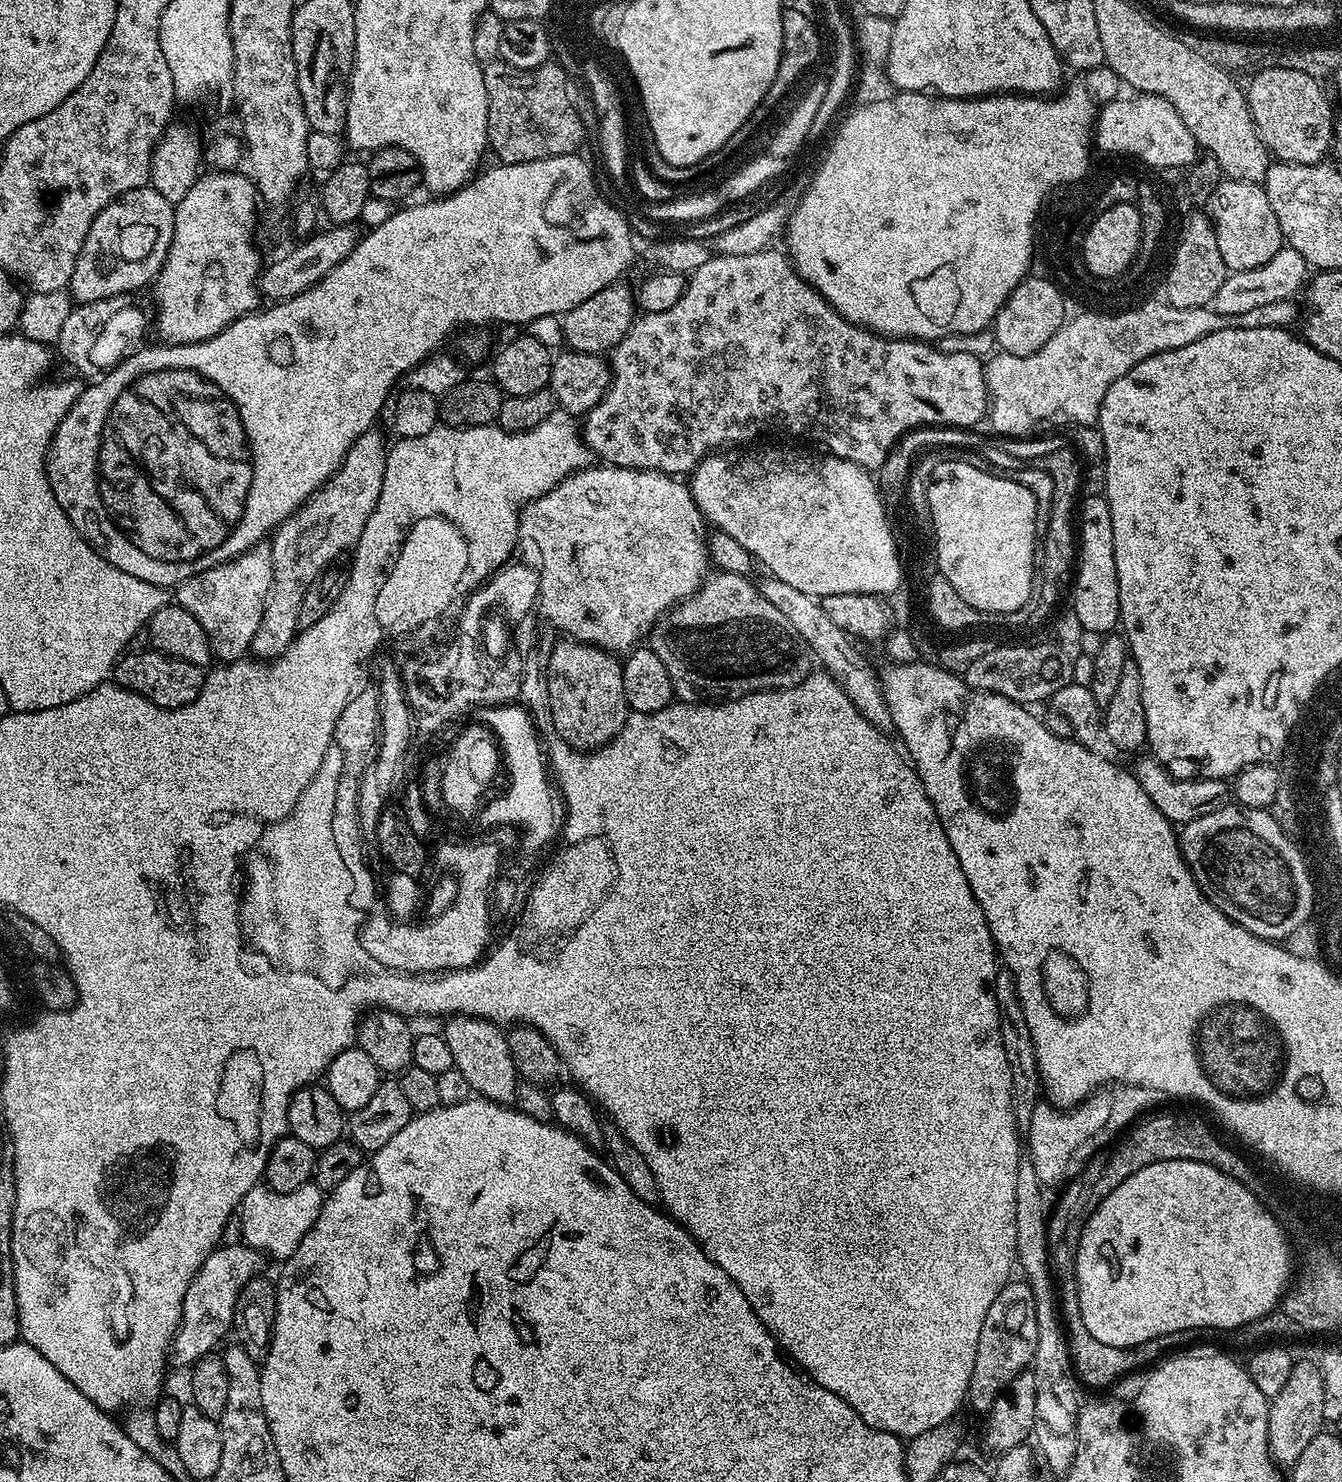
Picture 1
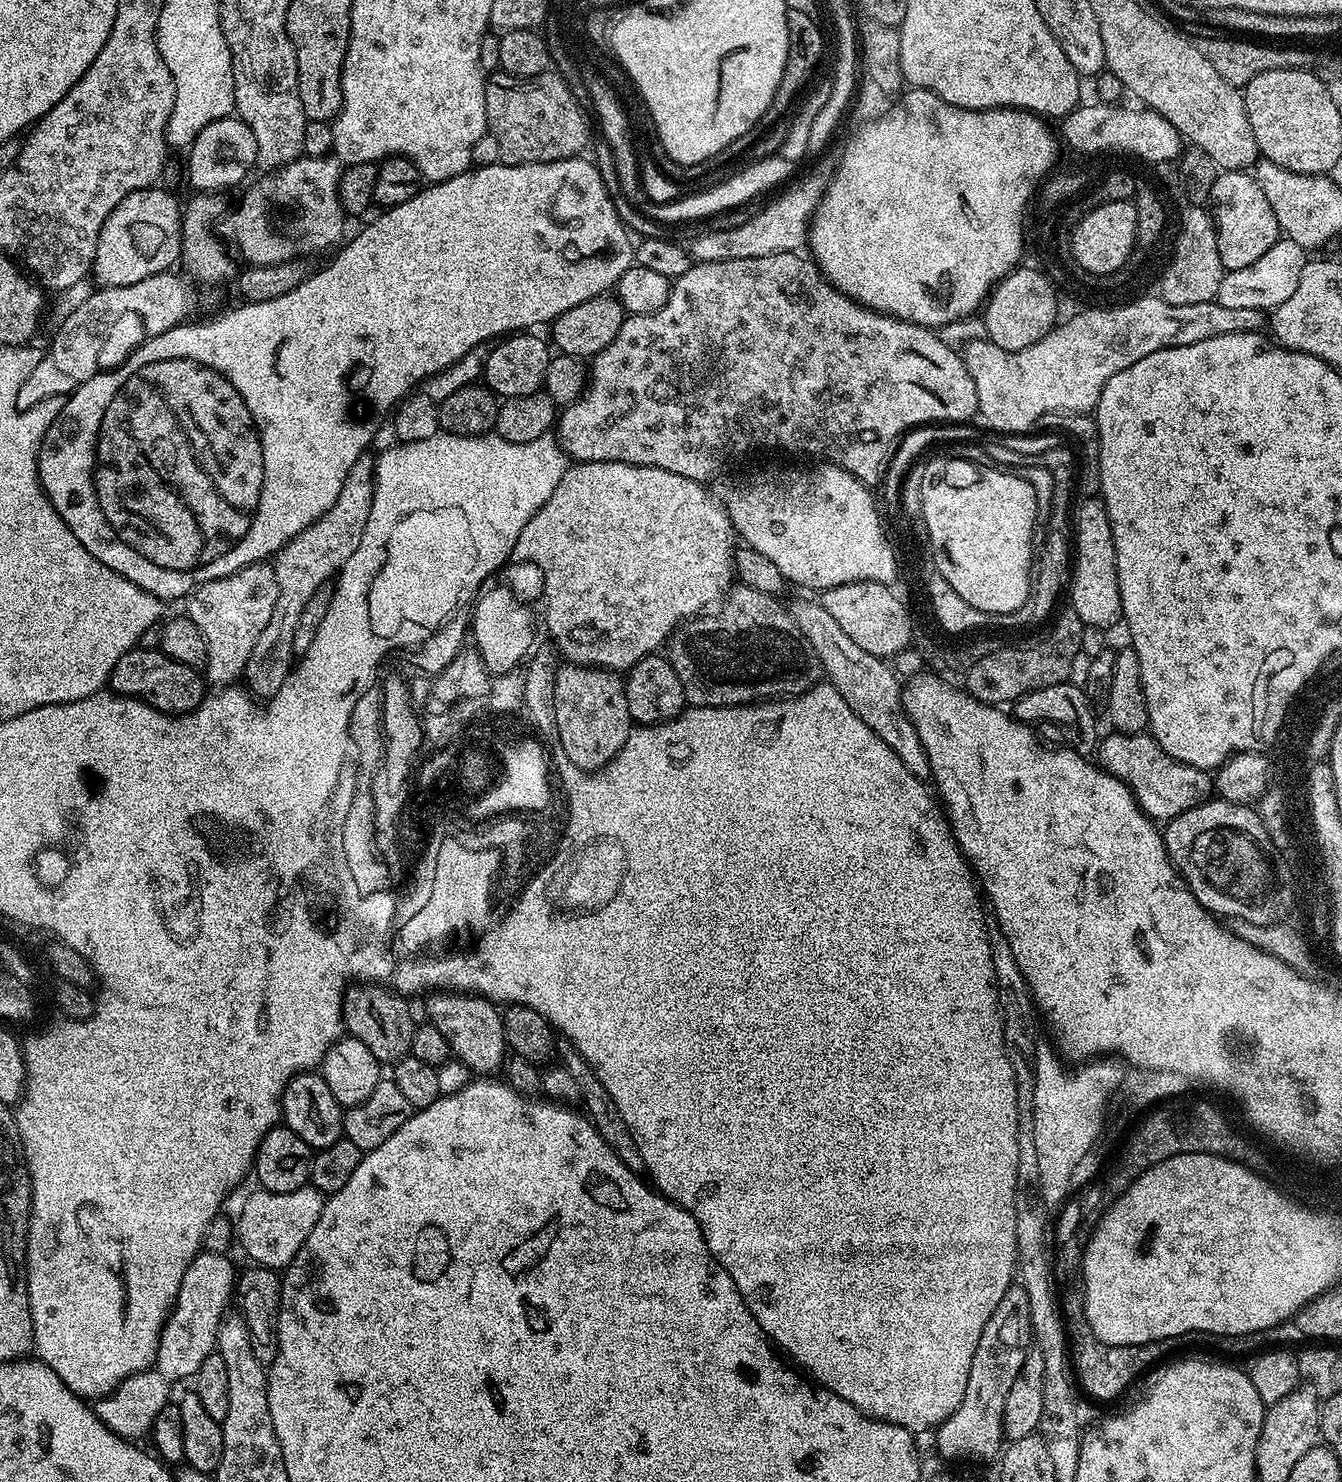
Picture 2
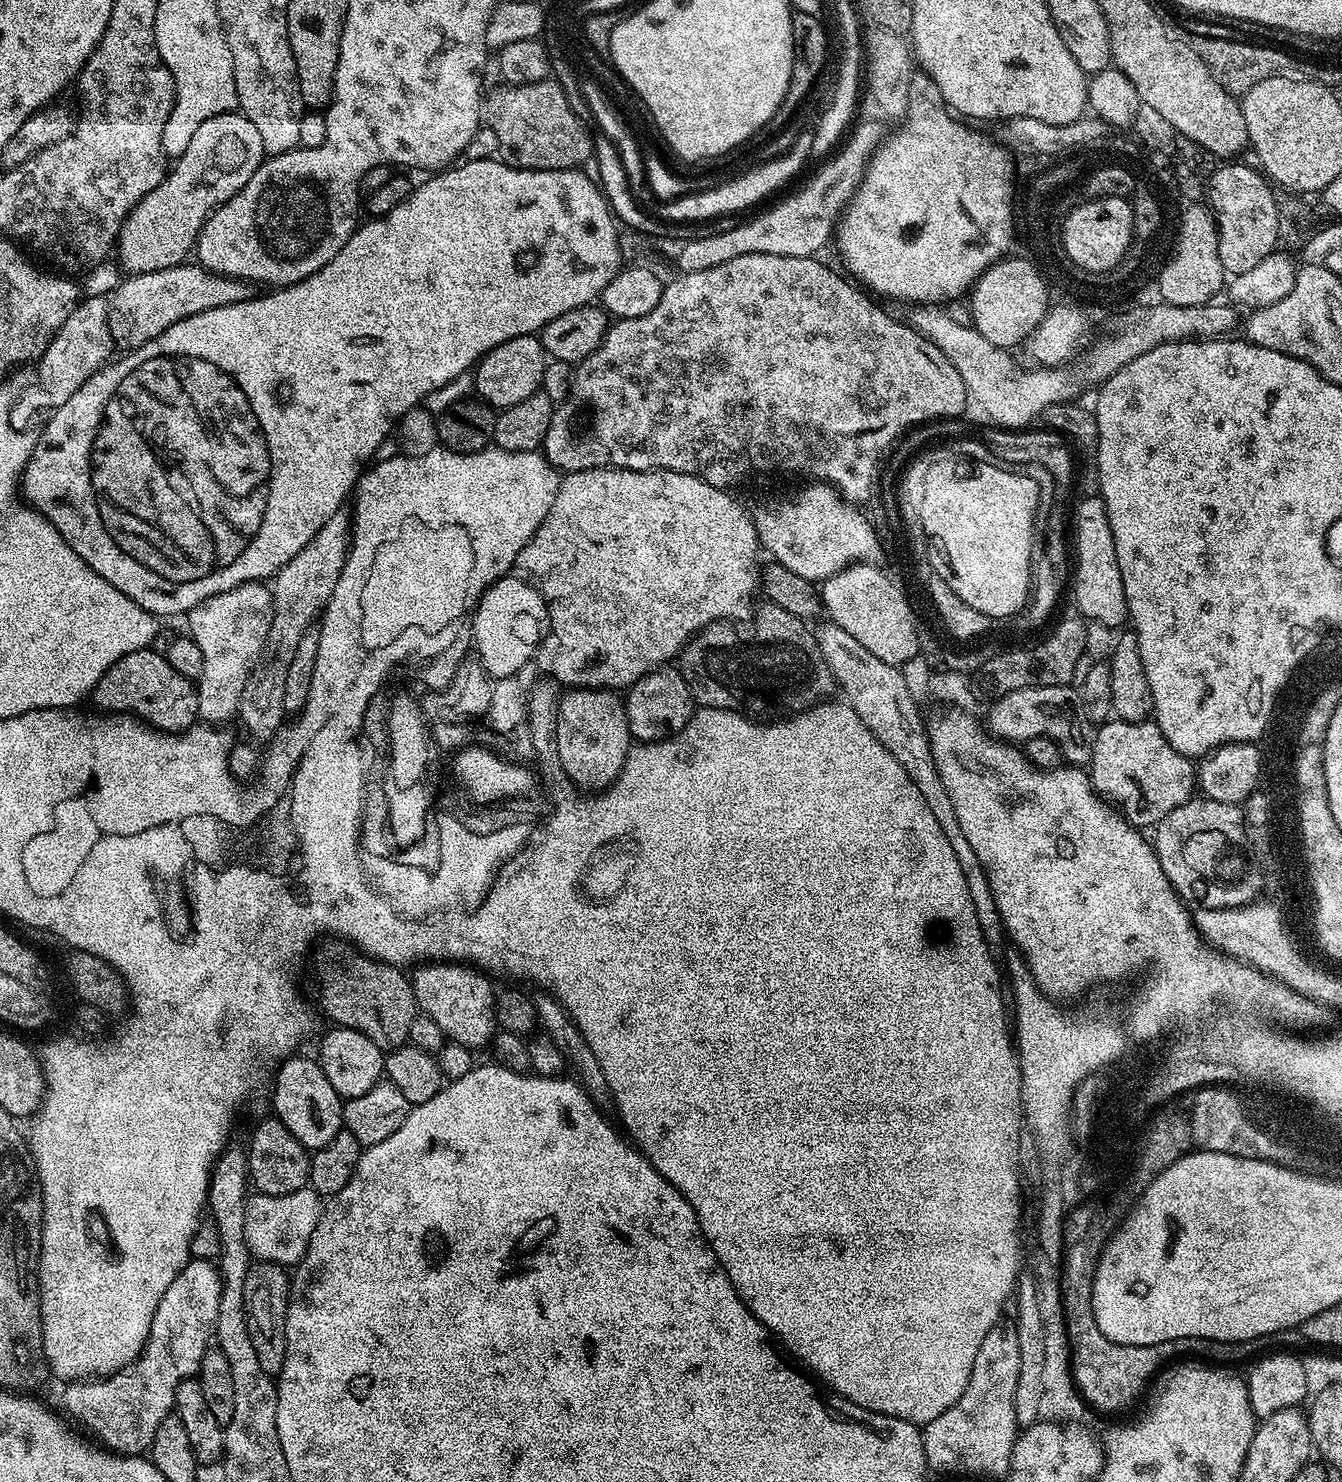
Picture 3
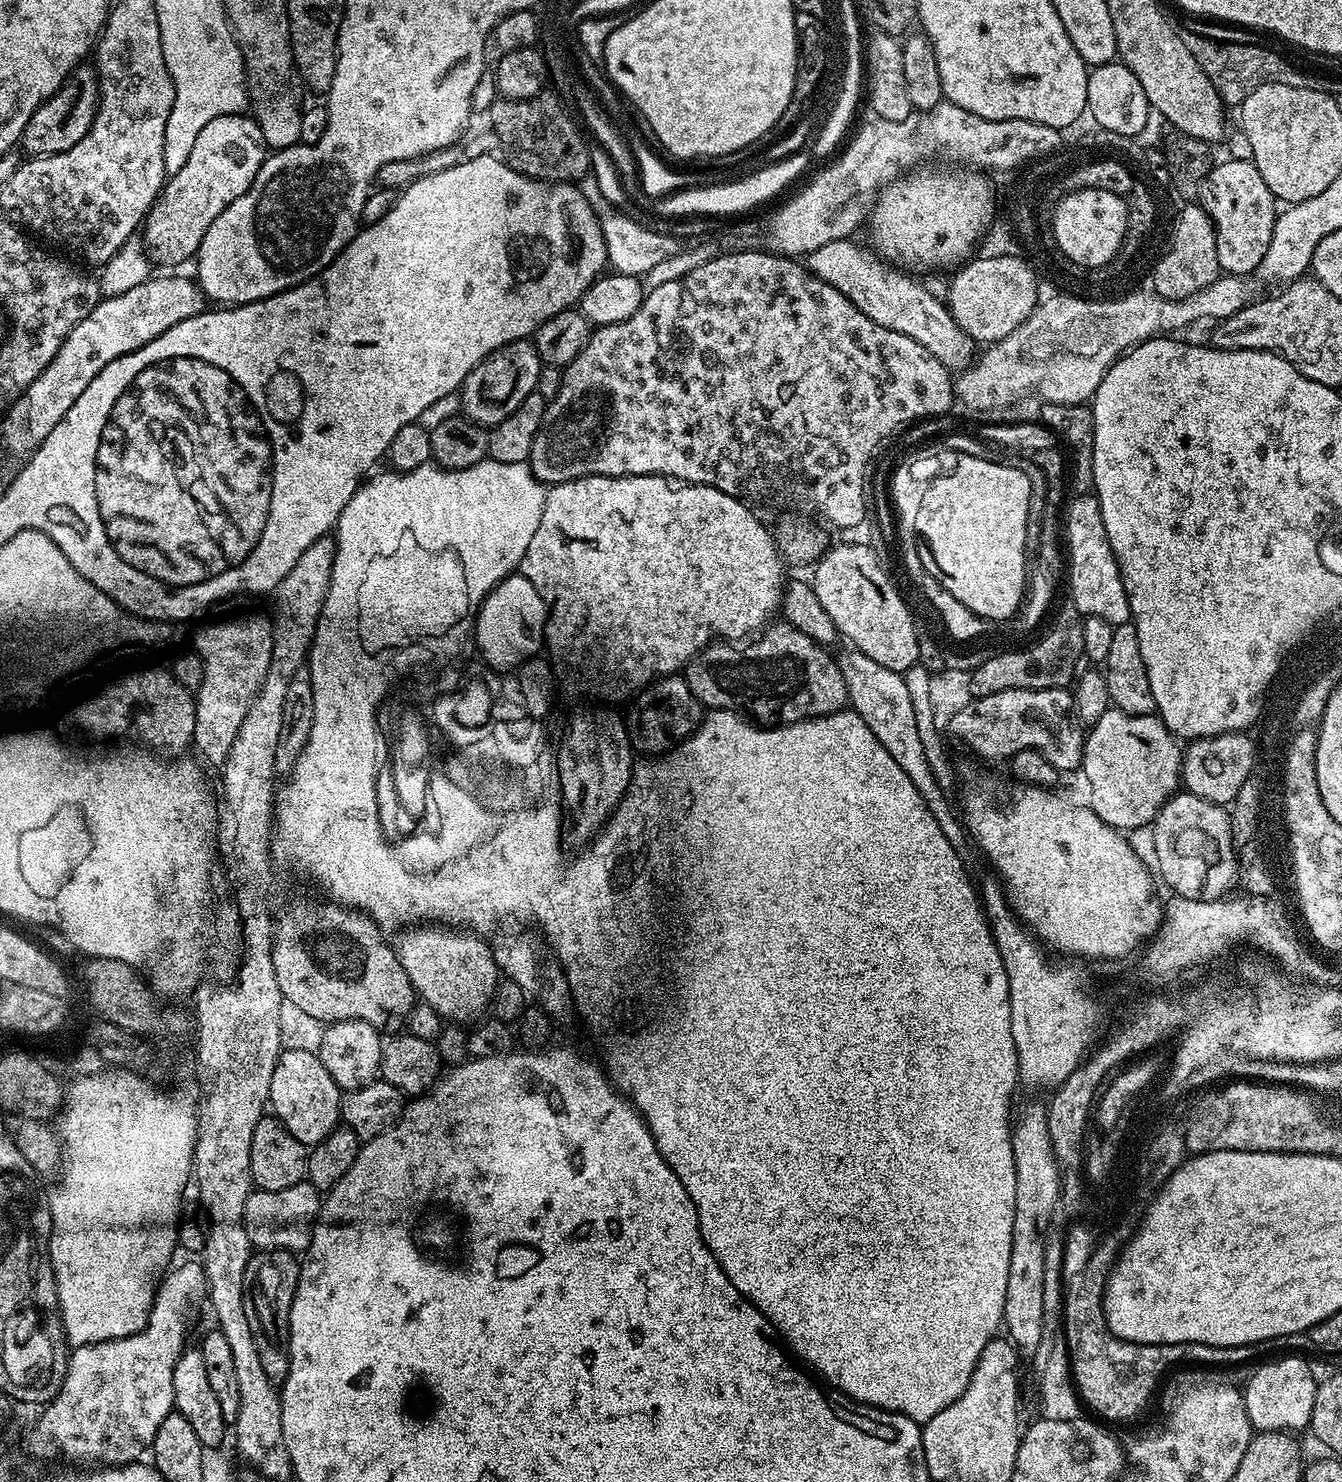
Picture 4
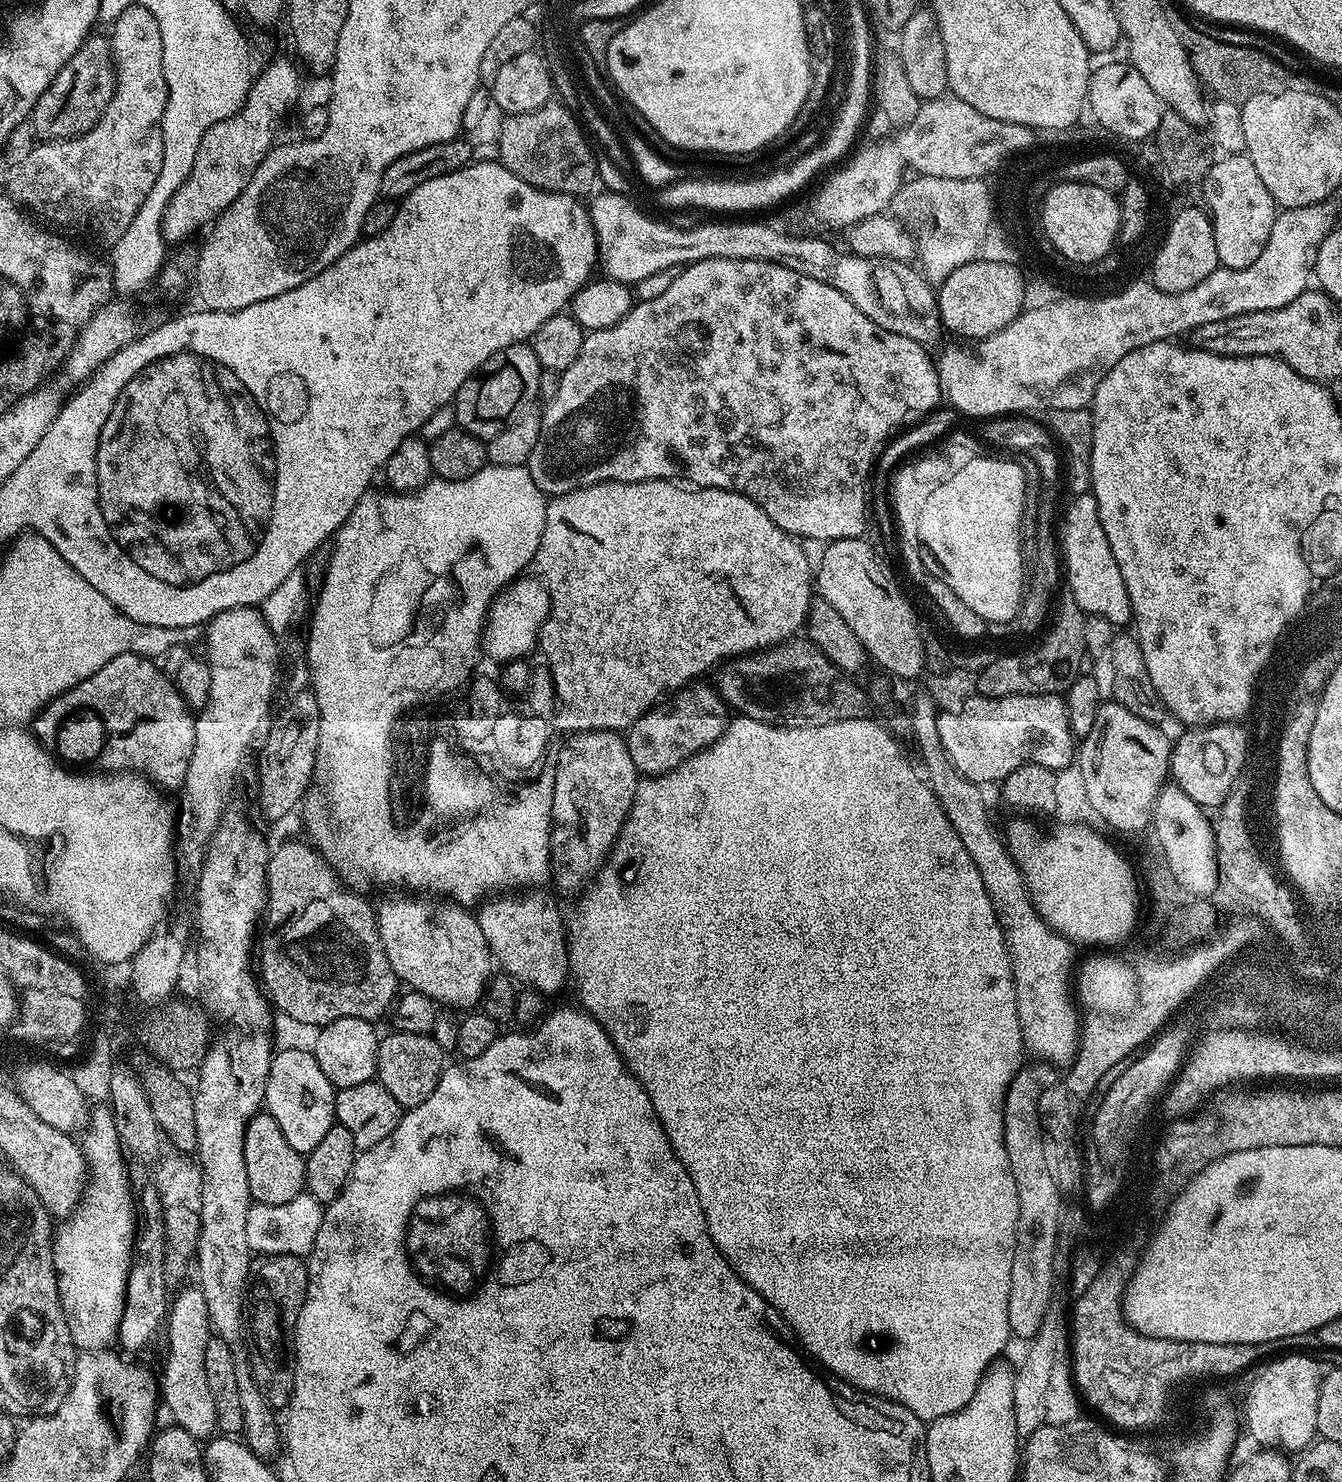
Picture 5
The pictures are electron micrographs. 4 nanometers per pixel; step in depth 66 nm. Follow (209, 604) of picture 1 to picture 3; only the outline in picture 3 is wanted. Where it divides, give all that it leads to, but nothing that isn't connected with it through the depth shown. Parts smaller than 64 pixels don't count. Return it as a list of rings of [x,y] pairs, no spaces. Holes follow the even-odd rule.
[[[249,580],[247,584],[214,594],[186,613],[187,631],[192,640],[198,642],[198,650],[202,650],[204,659],[202,674],[196,684],[201,721],[220,726],[223,720],[231,716],[233,719],[239,713],[242,690],[246,690],[246,682],[264,653],[273,618],[271,587],[258,580]]]

